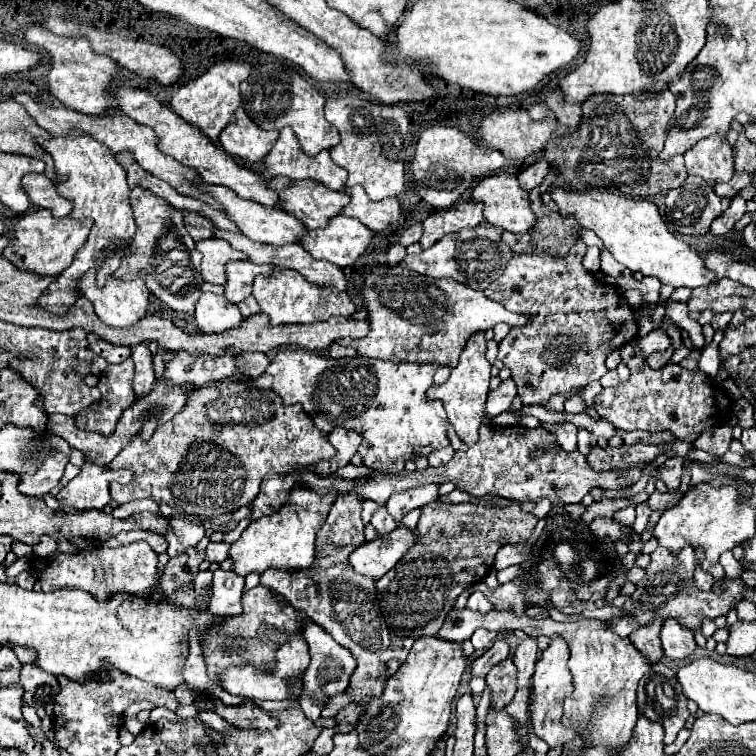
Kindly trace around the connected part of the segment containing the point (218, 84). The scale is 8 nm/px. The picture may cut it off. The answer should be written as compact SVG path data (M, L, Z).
M232 60L218 62L212 68L208 68L206 74L180 86L178 92L170 98L170 106L186 122L200 128L210 140L218 140L222 128L226 128L230 118L234 118L234 110L242 106L238 86L248 76L250 76L250 64L246 64L246 62L232 62Z

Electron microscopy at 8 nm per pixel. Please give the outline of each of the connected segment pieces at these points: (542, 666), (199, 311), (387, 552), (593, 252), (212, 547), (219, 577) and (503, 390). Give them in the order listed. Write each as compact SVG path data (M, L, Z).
M554 638L548 646L548 650L542 652L542 658L536 662L536 672L532 676L532 708L530 708L530 720L532 720L532 730L538 738L542 738L550 748L564 746L566 742L574 740L574 730L566 730L562 726L562 702L564 698L572 692L572 674L568 670L568 658L570 650L564 638Z
M204 292L196 302L196 324L206 334L238 328L242 318L238 306L224 296Z
M396 526L390 536L382 536L358 546L350 556L350 564L358 574L378 580L382 574L394 568L394 564L410 550L410 546L414 546L416 540L416 530Z
M596 246L588 247L583 259L583 266L585 269L592 274L597 274L601 270L600 262L599 248Z
M210 542L206 548L206 560L208 562L224 562L228 558L228 548L230 544L226 542Z
M218 568L212 582L210 610L216 614L242 614L242 593L245 579L234 572Z
M508 378L496 390L492 390L488 394L488 400L486 400L486 412L488 412L488 416L496 418L498 414L506 412L510 408L510 404L512 404L514 396L516 396L516 384L514 384L512 378Z

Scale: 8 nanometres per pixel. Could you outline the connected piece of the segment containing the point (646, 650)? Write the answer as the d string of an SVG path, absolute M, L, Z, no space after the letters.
M656 618L656 620L652 620L652 624L632 632L632 644L640 650L640 654L646 658L648 664L656 664L664 658L660 640L658 640L660 628L662 628L662 620Z

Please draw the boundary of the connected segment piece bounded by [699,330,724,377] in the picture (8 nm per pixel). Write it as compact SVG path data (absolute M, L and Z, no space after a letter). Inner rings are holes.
M718 330L712 338L712 344L705 346L699 360L699 369L707 375L716 376L720 367L712 367L715 365L720 366L721 363L715 362L719 357L719 344L724 336L724 330Z

